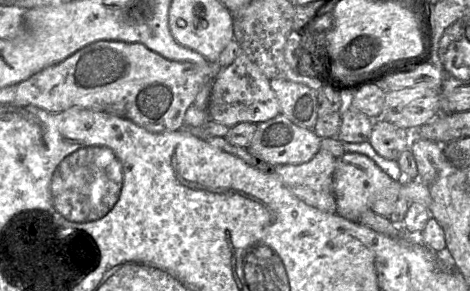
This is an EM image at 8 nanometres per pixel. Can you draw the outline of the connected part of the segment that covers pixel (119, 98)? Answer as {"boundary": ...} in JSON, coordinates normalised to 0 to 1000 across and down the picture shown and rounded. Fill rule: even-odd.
{"boundary":[[[211,137],[38,285],[28,354],[77,364],[106,388],[172,368],[274,409],[321,454],[362,454],[394,433],[396,378],[411,361],[426,306],[436,289],[451,289],[466,237],[464,216],[443,206],[438,223],[357,206],[300,148]]]}

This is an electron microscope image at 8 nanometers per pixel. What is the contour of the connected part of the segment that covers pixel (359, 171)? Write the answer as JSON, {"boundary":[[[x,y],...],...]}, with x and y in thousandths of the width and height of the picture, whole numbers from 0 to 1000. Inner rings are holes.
{"boundary":[[[734,522],[715,546],[709,656],[717,735],[723,742],[747,759],[762,759],[777,722],[789,718],[794,694],[832,674],[862,680],[870,694],[891,694],[913,722],[917,674],[909,629],[896,619],[838,622],[794,550],[760,522]]]}

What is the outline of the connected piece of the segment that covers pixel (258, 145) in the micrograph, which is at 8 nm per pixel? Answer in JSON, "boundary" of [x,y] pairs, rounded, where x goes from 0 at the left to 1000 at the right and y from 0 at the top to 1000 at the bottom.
{"boundary":[[[596,388],[574,412],[545,426],[545,447],[526,512],[551,550],[583,574],[655,557],[681,515],[681,488],[683,474],[666,443],[638,436]]]}

